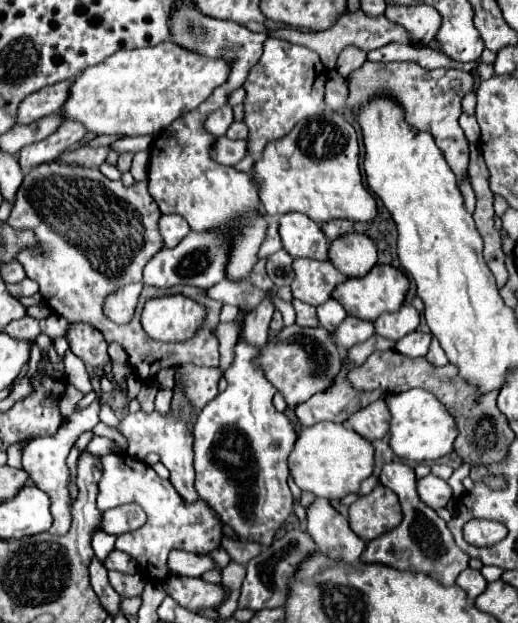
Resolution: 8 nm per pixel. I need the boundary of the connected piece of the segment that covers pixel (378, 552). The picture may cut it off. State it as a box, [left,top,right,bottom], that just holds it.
[361,462,469,586]

